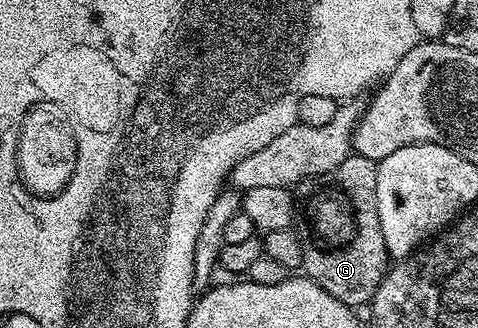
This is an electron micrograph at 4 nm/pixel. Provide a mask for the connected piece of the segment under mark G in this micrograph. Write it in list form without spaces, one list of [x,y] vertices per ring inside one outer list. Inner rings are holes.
[[[351,153],[340,163],[336,171],[336,179],[346,190],[350,190],[358,202],[358,223],[360,229],[357,231],[356,240],[348,240],[348,244],[328,244],[324,236],[320,236],[320,228],[316,228],[316,216],[306,216],[308,221],[308,236],[304,243],[304,260],[301,264],[301,271],[307,279],[312,279],[316,284],[326,289],[332,297],[338,298],[340,302],[350,309],[357,309],[358,306],[367,307],[377,292],[378,286],[387,276],[390,267],[390,257],[386,250],[385,238],[382,235],[380,215],[376,212],[374,194],[372,189],[377,187],[376,168],[377,161],[362,158],[361,155]]]

